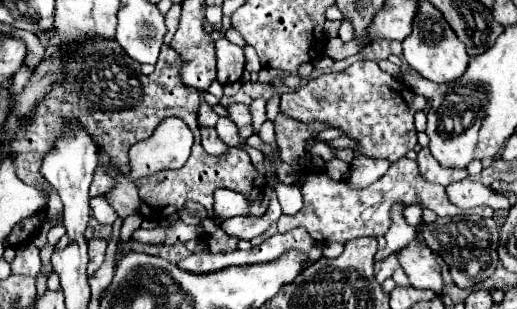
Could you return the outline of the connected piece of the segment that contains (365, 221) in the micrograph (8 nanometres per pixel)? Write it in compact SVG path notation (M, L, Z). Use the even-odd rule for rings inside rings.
M400 157L396 163L390 165L390 169L372 185L364 189L352 187L348 181L334 181L328 177L326 169L306 169L304 171L304 183L300 185L302 197L304 197L304 207L296 215L282 215L278 219L278 233L286 233L294 227L306 227L308 233L320 241L320 243L348 243L356 237L380 237L384 235L390 225L392 225L392 205L402 203L404 207L408 205L422 205L438 213L438 217L454 217L460 213L476 213L482 217L492 217L494 209L482 205L474 209L460 209L454 203L450 203L448 193L444 187L428 183L422 179L418 171L418 161Z

